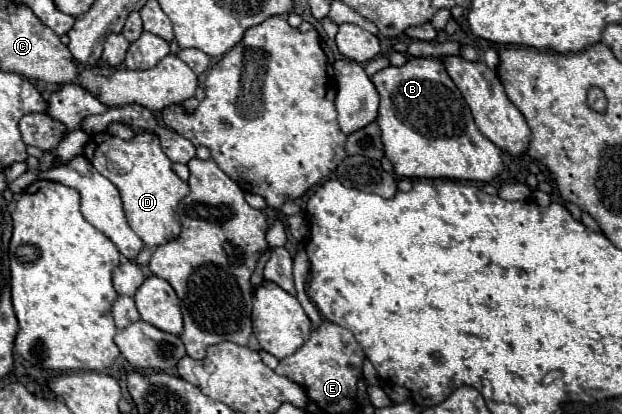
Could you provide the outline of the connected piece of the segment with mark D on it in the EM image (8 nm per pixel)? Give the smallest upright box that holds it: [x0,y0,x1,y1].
[83,132,189,248]

